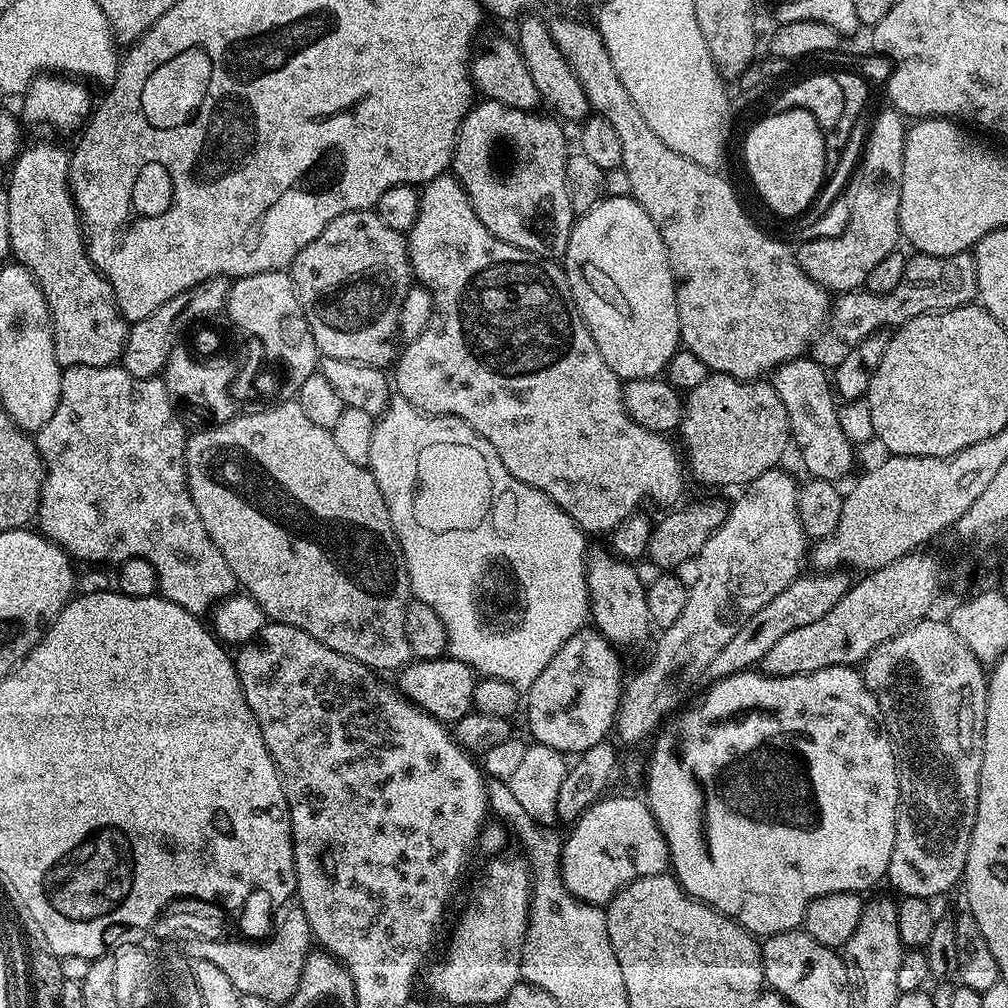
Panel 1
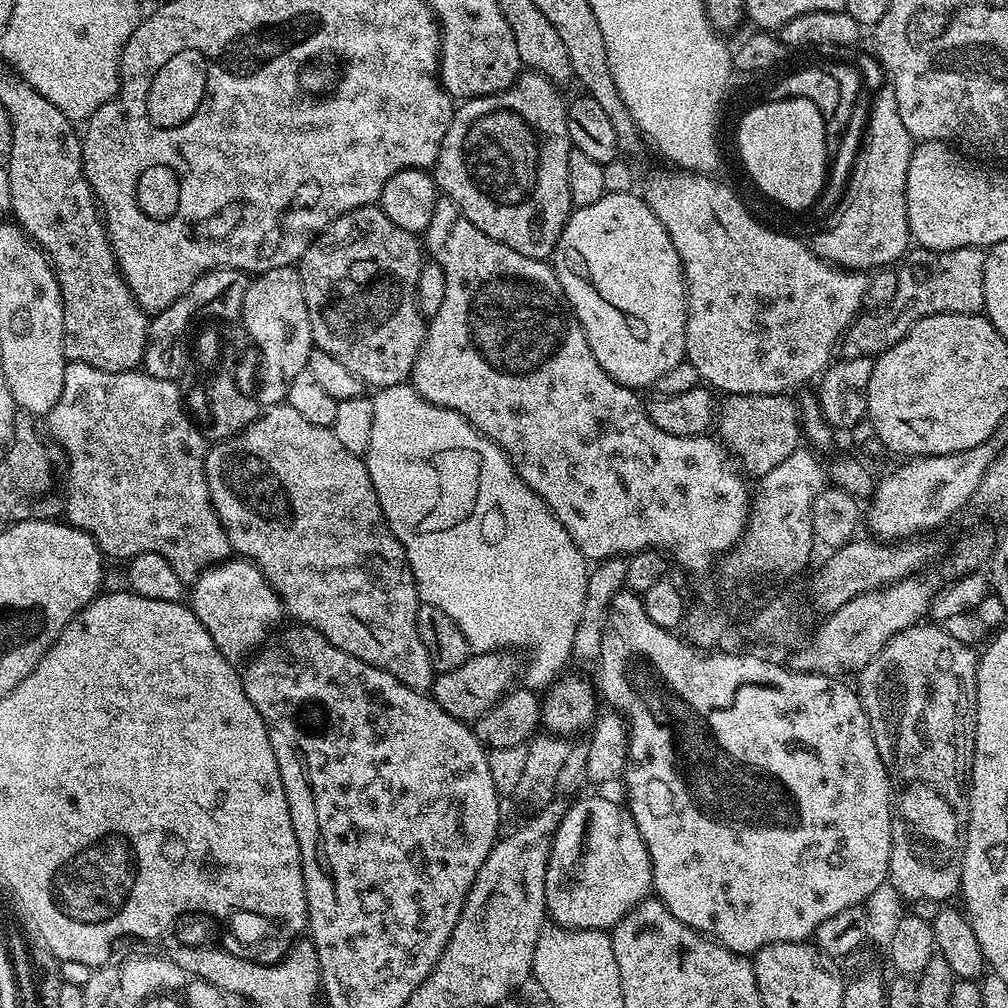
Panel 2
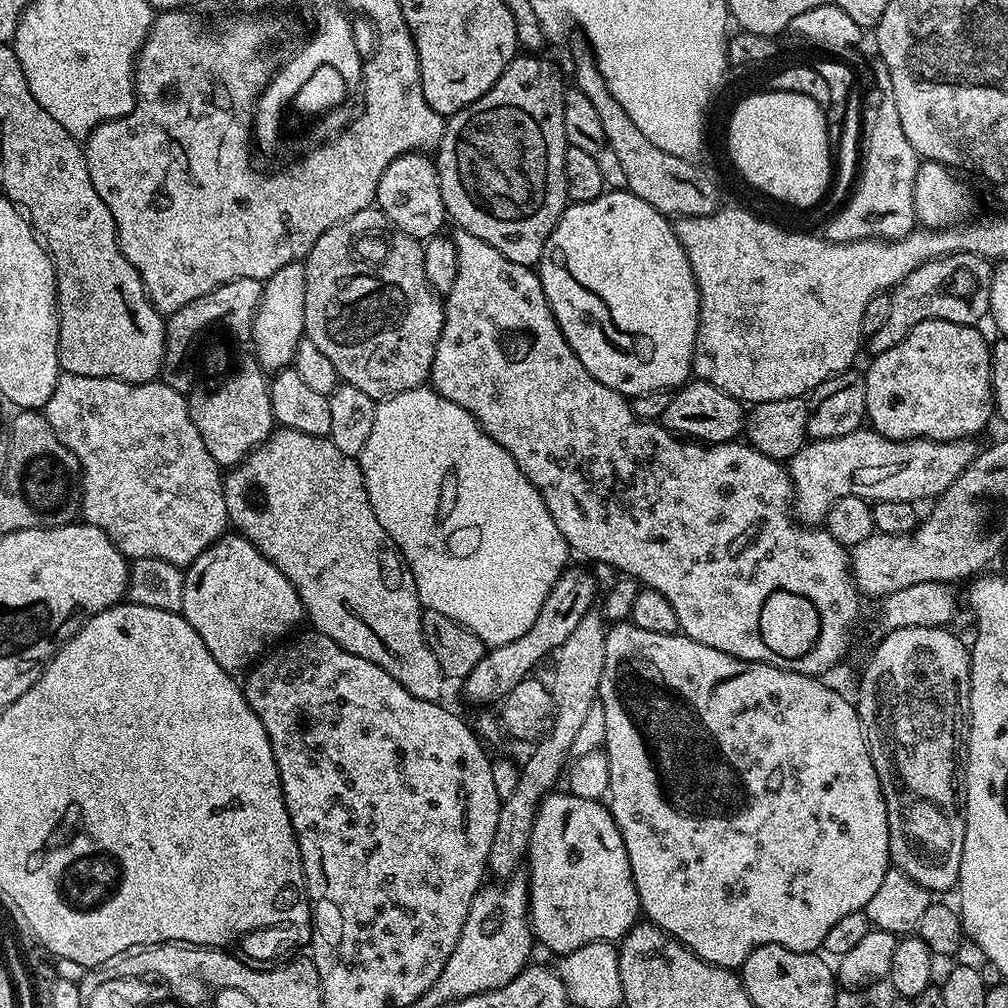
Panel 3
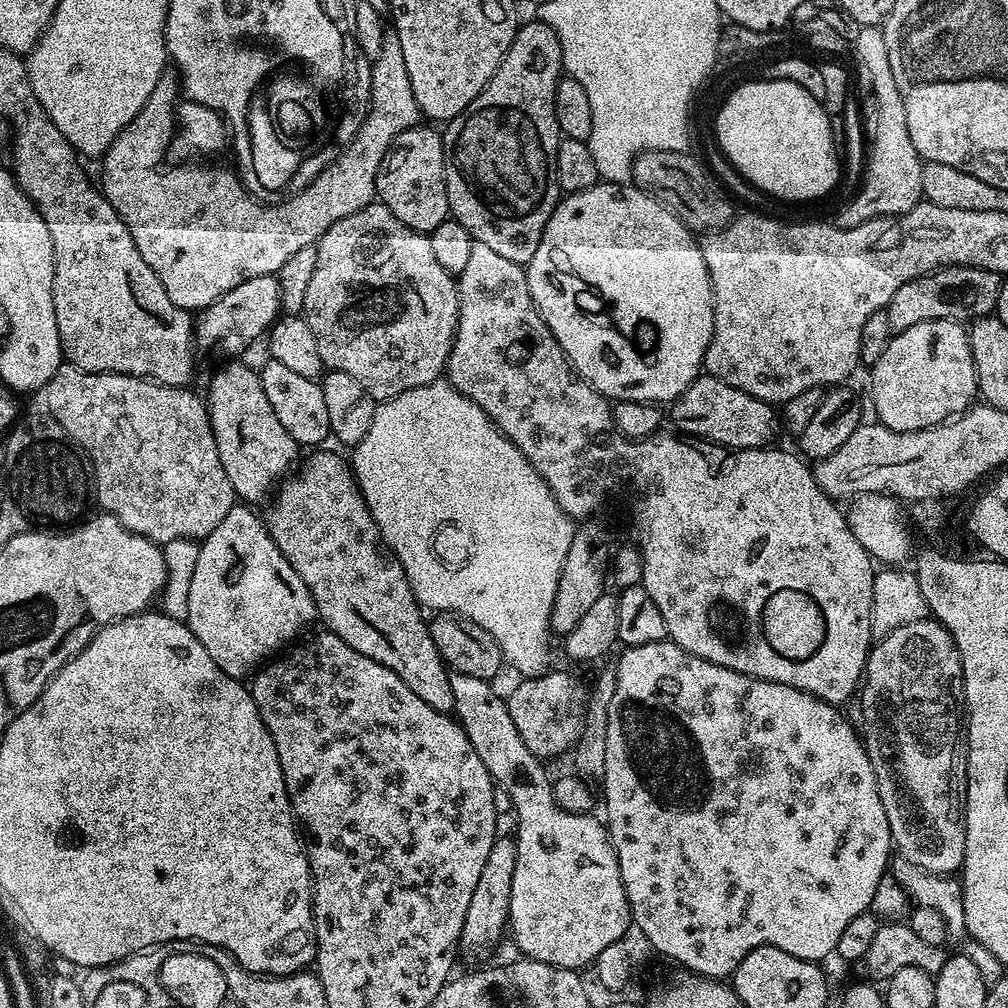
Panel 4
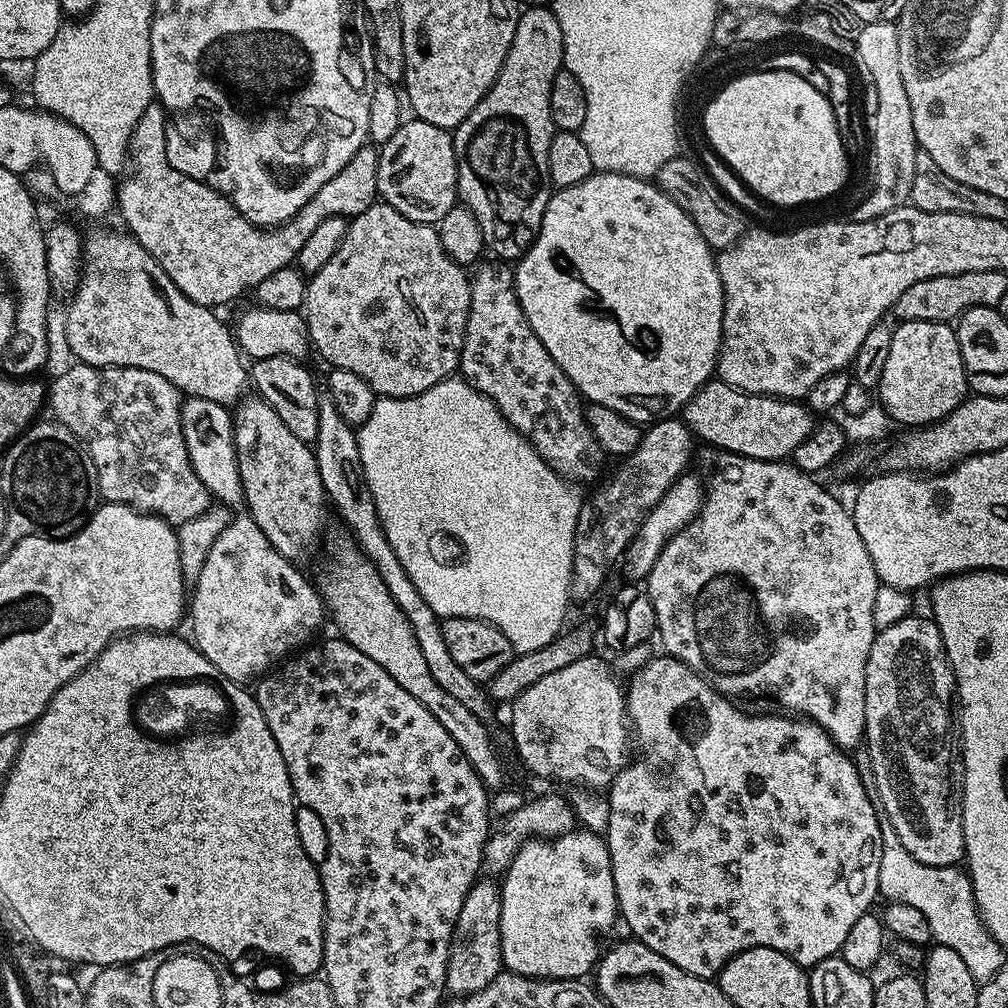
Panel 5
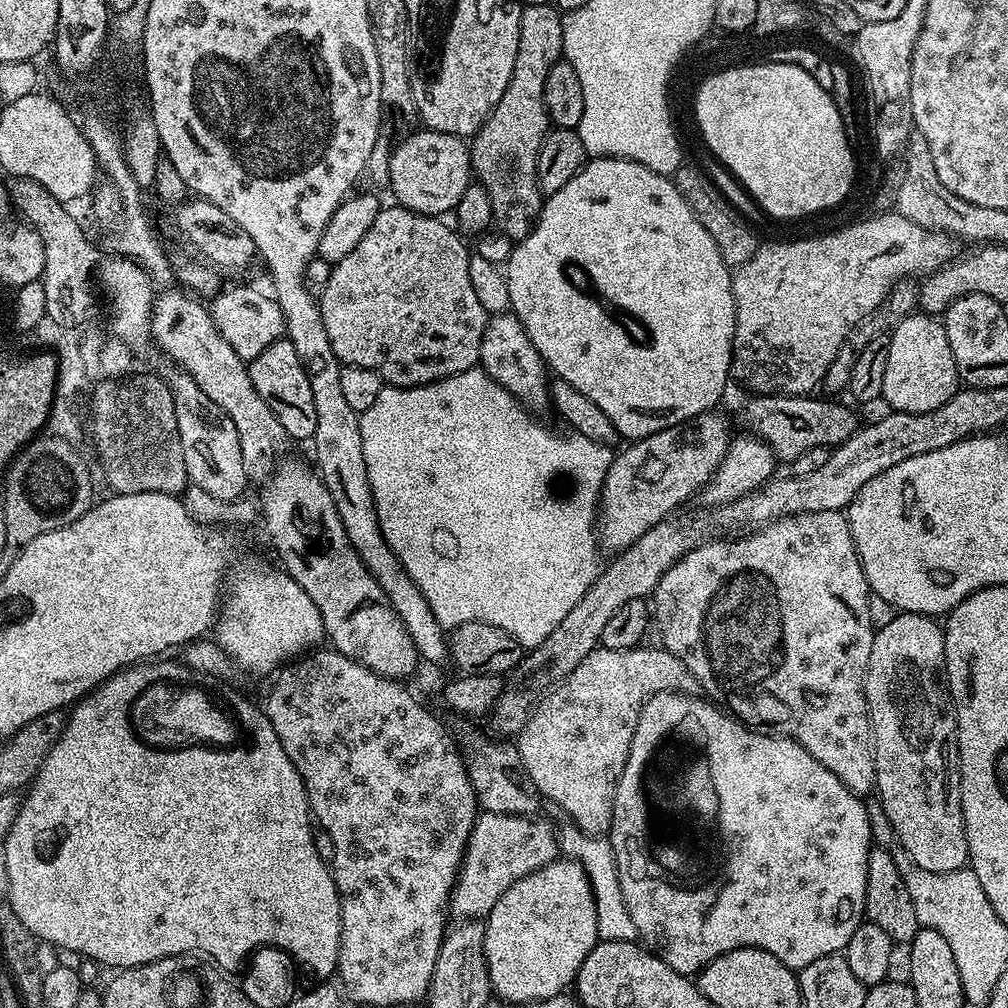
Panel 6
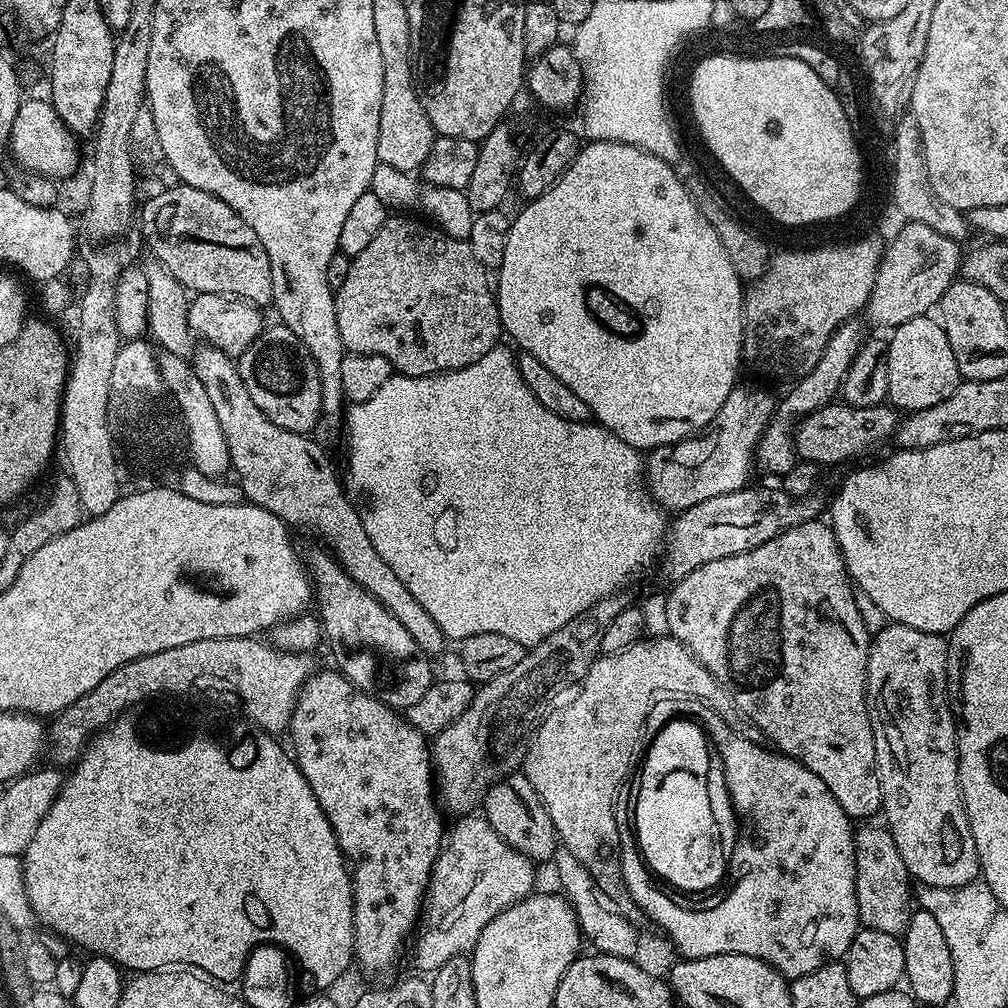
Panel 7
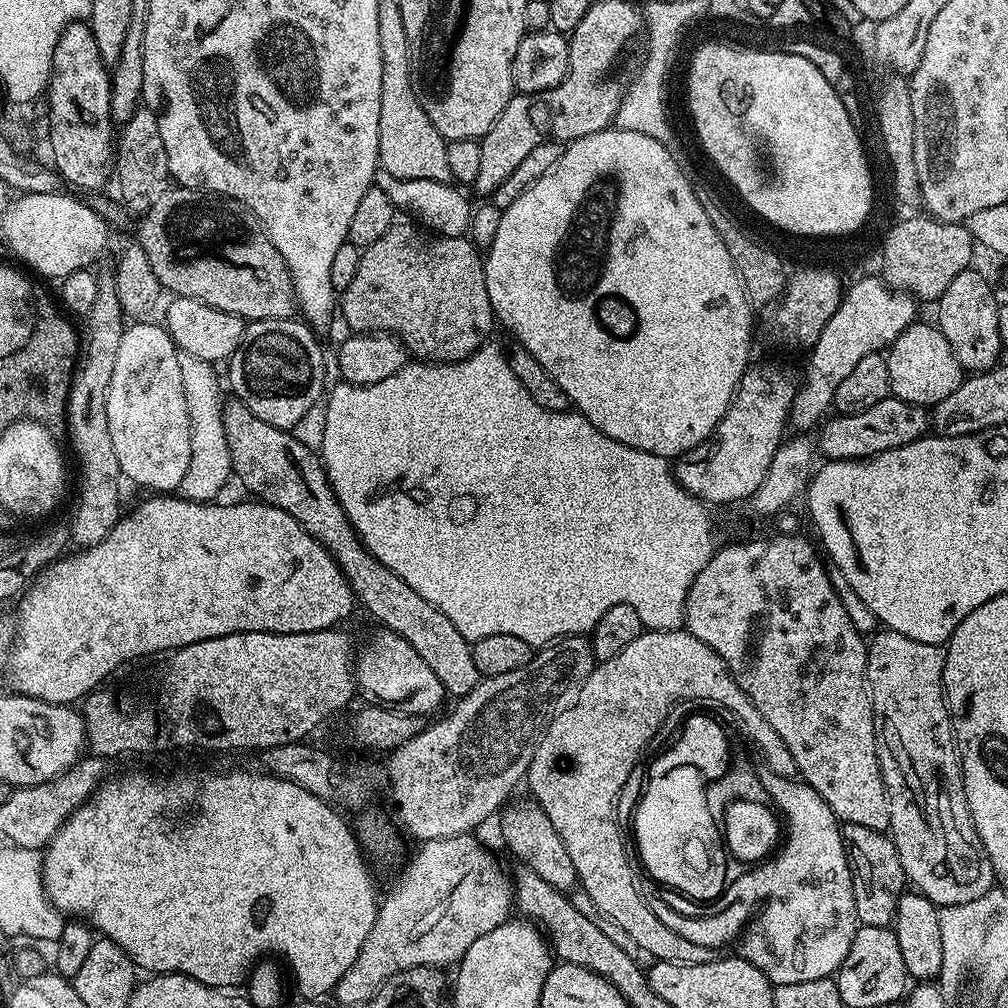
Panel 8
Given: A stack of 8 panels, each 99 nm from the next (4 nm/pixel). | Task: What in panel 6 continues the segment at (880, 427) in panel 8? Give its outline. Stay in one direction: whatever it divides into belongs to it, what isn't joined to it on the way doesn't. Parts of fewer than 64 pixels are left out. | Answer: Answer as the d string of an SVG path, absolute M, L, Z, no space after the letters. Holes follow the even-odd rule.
M760 394L748 404L747 431L763 440L777 461L790 462L798 458L798 454L806 454L806 450L814 450L814 446L833 449L837 444L846 442L856 433L858 421L856 416L844 404L835 404L835 399L815 400L815 395L777 396Z

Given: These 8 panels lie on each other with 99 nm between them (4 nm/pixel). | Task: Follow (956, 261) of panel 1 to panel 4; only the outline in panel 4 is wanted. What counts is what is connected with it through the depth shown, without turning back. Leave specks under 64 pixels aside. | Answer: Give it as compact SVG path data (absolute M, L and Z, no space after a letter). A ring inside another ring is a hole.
M951 264L948 268L927 272L924 276L906 282L906 286L898 286L894 298L890 298L886 309L890 318L890 330L895 334L902 330L910 330L910 326L918 326L918 322L931 320L971 322L982 316L993 315L1001 283L1001 273L991 272L985 268Z

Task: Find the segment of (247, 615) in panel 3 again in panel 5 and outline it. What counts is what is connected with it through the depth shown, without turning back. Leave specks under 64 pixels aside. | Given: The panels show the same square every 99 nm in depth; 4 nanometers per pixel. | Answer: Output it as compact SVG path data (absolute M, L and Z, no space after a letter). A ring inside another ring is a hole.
M247 514L233 517L212 544L192 588L194 594L192 596L191 593L188 604L188 620L192 622L193 643L204 657L236 684L246 686L255 683L258 676L305 645L326 616L323 597L317 587L313 583L311 585L297 568L293 561L282 558L270 546L261 527Z

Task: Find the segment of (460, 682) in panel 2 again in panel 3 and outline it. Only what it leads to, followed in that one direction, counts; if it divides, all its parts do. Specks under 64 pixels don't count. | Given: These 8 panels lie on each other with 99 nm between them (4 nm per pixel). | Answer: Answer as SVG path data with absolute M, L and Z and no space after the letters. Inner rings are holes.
M565 567L560 577L554 582L550 594L542 602L542 610L522 638L497 648L488 648L485 656L470 670L470 674L463 680L464 696L468 700L481 700L488 704L491 700L499 701L508 695L520 680L529 675L528 672L543 656L551 657L556 649L570 638L574 626L582 622L584 615L593 607L592 599L596 596L596 580L584 568Z

